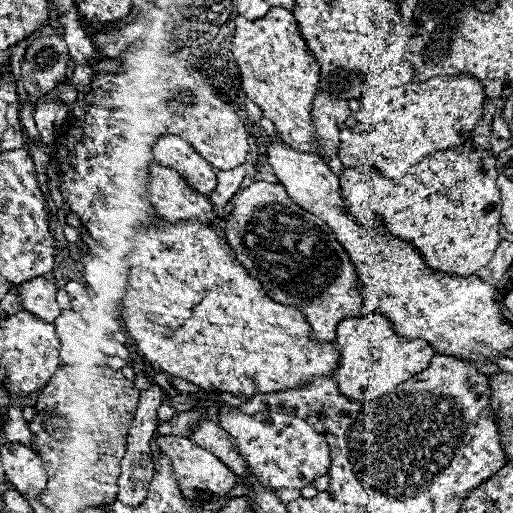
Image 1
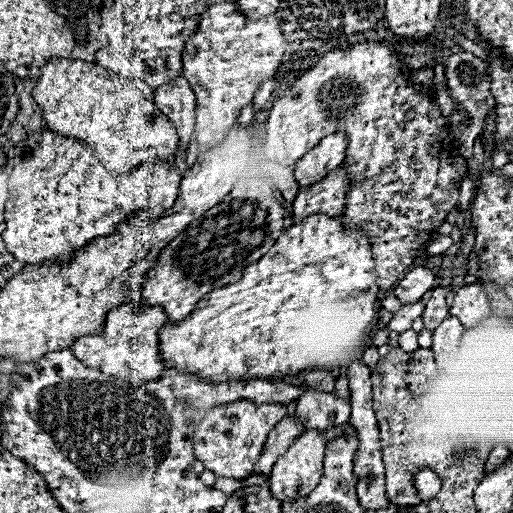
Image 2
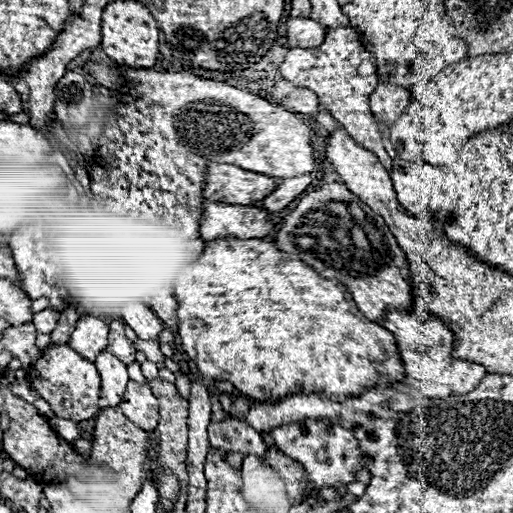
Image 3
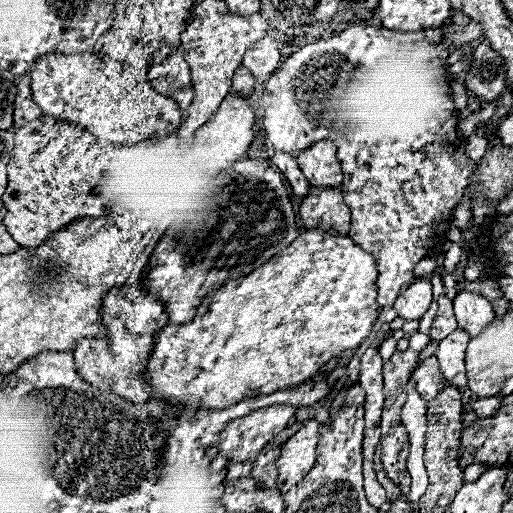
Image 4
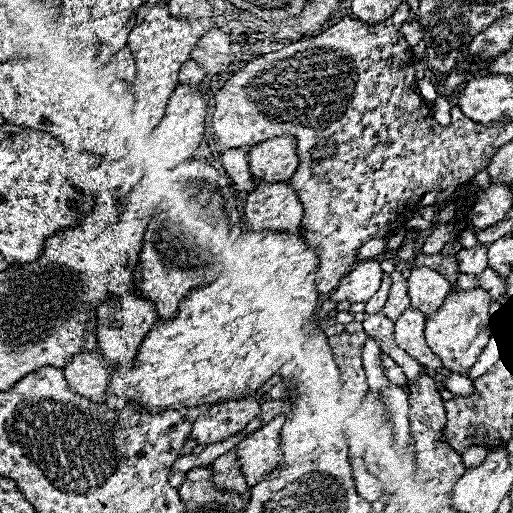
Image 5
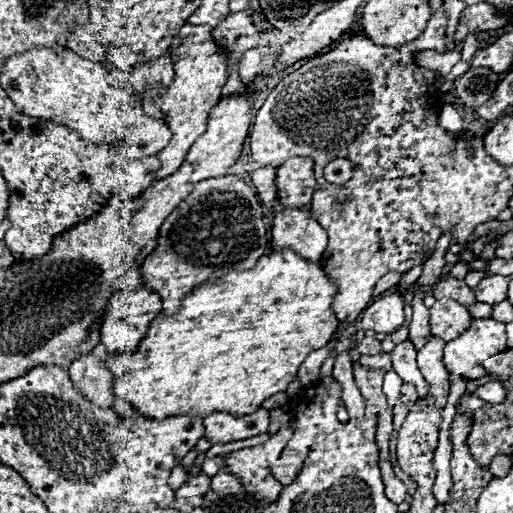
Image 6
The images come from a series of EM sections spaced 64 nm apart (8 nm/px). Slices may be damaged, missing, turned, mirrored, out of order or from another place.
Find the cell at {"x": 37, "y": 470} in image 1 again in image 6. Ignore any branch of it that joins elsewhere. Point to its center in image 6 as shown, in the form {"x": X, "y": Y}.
{"x": 502, "y": 503}

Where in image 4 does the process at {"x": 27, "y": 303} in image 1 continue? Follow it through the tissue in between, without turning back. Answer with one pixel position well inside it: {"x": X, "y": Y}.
{"x": 473, "y": 312}

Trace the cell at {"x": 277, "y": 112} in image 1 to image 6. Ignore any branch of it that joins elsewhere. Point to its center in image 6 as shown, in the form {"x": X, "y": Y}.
{"x": 201, "y": 66}

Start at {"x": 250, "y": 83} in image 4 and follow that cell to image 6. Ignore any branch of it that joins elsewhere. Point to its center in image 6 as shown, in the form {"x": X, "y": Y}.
{"x": 234, "y": 86}

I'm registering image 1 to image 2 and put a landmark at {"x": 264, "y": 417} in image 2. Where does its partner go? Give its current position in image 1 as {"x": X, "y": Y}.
{"x": 244, "y": 430}

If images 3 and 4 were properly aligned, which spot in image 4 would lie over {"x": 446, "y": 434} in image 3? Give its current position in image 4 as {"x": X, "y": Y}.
{"x": 117, "y": 435}

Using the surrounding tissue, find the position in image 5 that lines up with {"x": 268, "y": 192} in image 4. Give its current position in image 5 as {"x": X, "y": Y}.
{"x": 213, "y": 192}

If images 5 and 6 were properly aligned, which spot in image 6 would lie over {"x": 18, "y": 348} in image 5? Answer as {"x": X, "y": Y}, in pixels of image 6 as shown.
{"x": 20, "y": 342}

